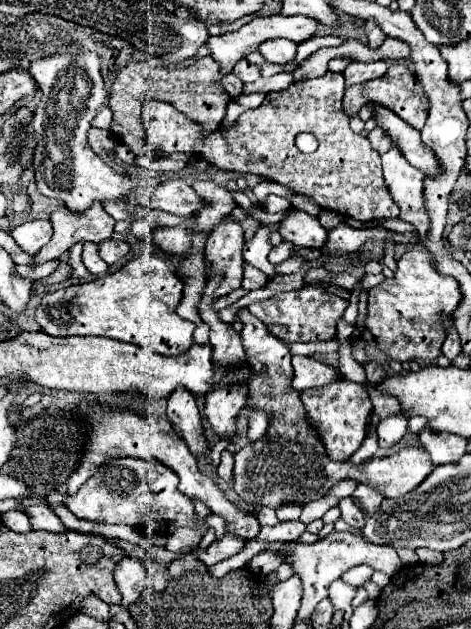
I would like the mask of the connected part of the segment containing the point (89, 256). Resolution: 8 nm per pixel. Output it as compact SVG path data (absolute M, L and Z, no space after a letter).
M84 242L82 260L84 262L98 262L98 244L96 242Z

